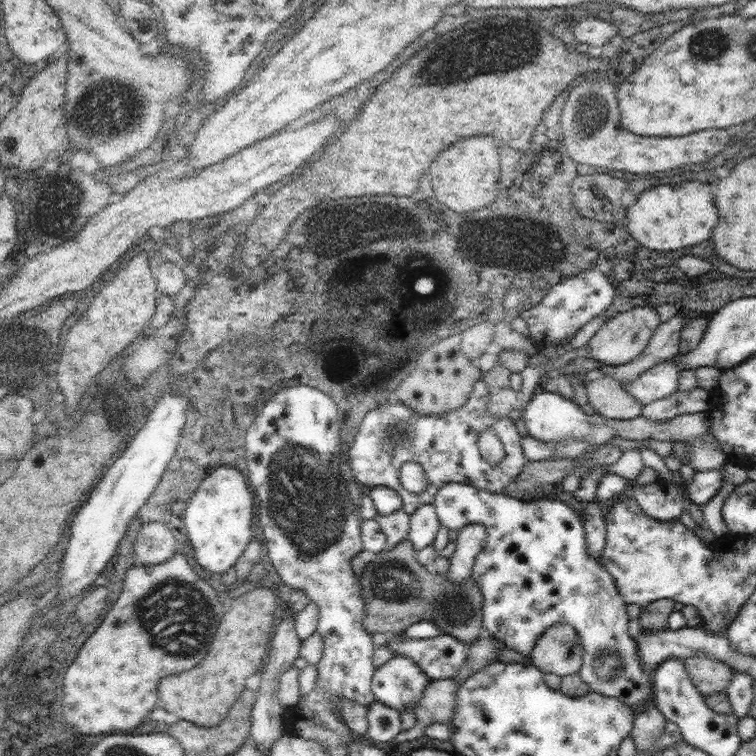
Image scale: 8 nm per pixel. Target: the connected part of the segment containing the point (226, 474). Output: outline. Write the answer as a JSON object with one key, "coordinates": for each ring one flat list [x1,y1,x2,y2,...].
{"coordinates":[[220,466,196,489,186,507,184,526,194,548,198,564,210,573,225,574,236,564,248,543,254,538,252,531,252,489,247,478,236,468]]}

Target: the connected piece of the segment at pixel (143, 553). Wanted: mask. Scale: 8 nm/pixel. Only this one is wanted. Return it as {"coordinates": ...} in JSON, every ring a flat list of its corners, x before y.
{"coordinates":[[146,524,134,539,134,555,142,564,162,564,179,549,166,524]]}

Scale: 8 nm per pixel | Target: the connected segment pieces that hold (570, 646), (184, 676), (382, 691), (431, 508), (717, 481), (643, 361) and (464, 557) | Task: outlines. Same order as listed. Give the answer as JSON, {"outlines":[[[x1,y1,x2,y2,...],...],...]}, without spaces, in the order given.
{"outlines":[[[566,623,552,625,536,640,531,664,543,673,565,677,579,672,584,652,574,626]],[[256,588,232,602,232,608,220,622,220,628,210,644,206,658,194,670,180,672,160,682,160,698,168,712,176,712,200,727,214,727,223,723,230,706,244,692,246,678,250,678,268,652,272,624,276,619,279,599,268,588]],[[393,655,384,665,375,669,371,690,376,701,402,714,407,709,415,712,429,682,428,675,422,671,422,667,414,662,412,658,404,655]],[[422,503,414,514,410,515,408,539,412,541,414,550,419,551,433,544,436,533,440,529,440,521,434,503]],[[724,465,717,469,696,471,686,490,689,503,699,506,707,503,720,490,723,482]],[[676,314,668,322,660,323,654,331,644,352,640,353,634,360,623,365,600,365,604,374,616,379,620,385,632,382,646,370,656,366,659,362,667,361,678,356,678,344,680,342,680,331,686,326,686,316]],[[470,523,459,530,455,540,455,552,449,558,450,569,448,575,461,584,473,574,473,566,477,554,484,548,487,539,487,530,483,524]]]}

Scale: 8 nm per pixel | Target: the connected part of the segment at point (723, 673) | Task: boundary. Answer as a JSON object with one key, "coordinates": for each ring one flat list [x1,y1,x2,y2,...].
{"coordinates":[[692,655,692,657,686,657,683,662,694,686,705,697,714,692,727,690,734,677,733,668,714,657]]}

